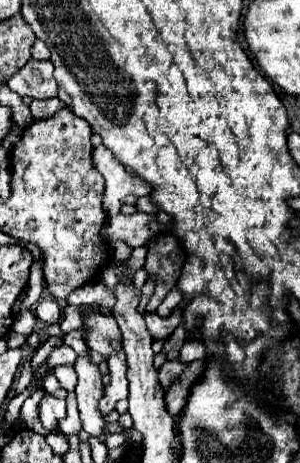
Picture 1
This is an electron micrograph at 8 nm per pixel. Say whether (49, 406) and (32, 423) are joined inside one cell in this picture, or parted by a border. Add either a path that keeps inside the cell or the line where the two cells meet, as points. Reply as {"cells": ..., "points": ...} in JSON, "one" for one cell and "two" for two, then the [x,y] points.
{"cells":"two","points":[[47,394],[46,396],[43,396],[42,400],[39,400],[38,410],[39,418],[42,420],[43,426],[49,432]]}

